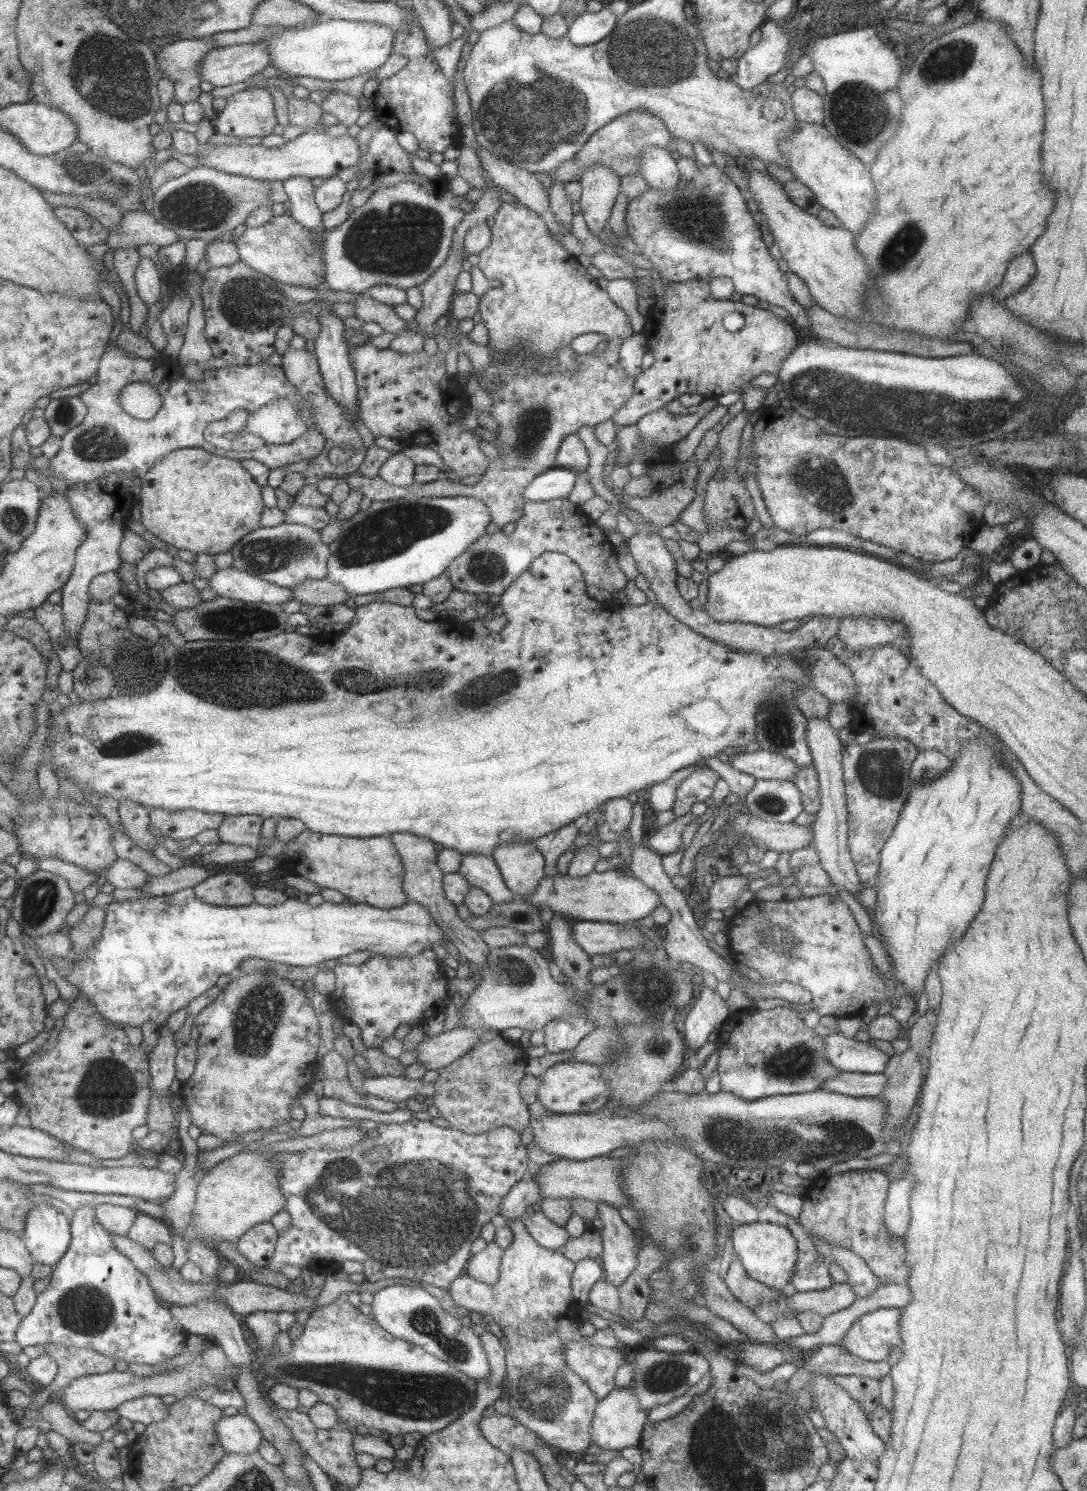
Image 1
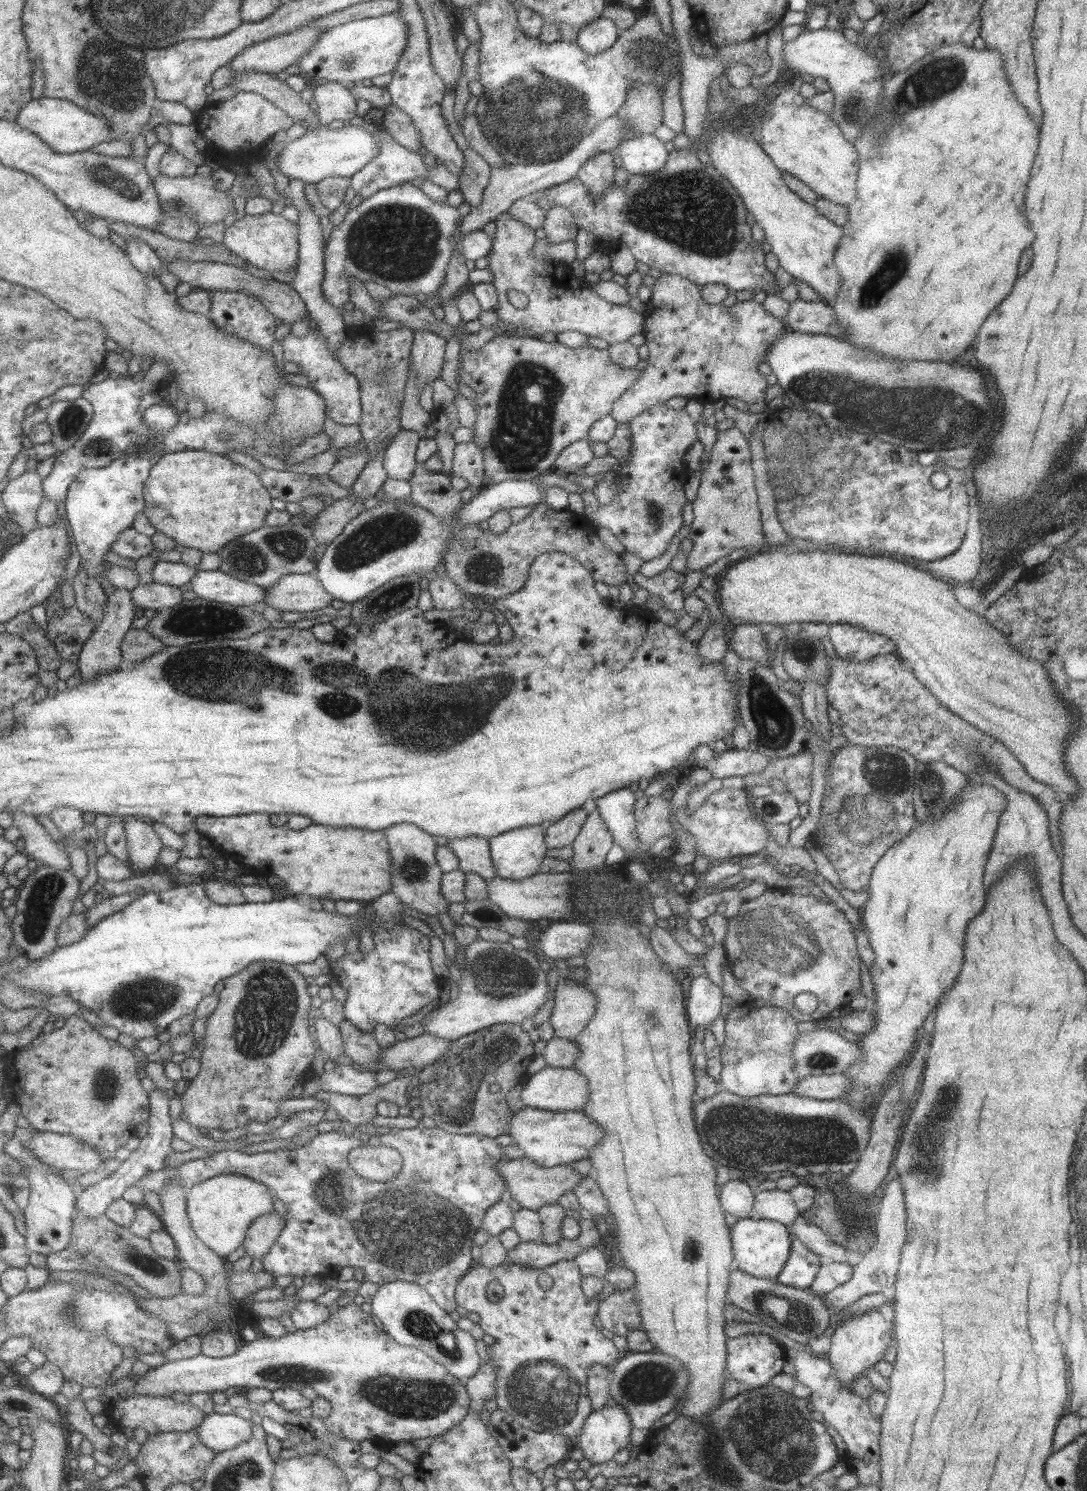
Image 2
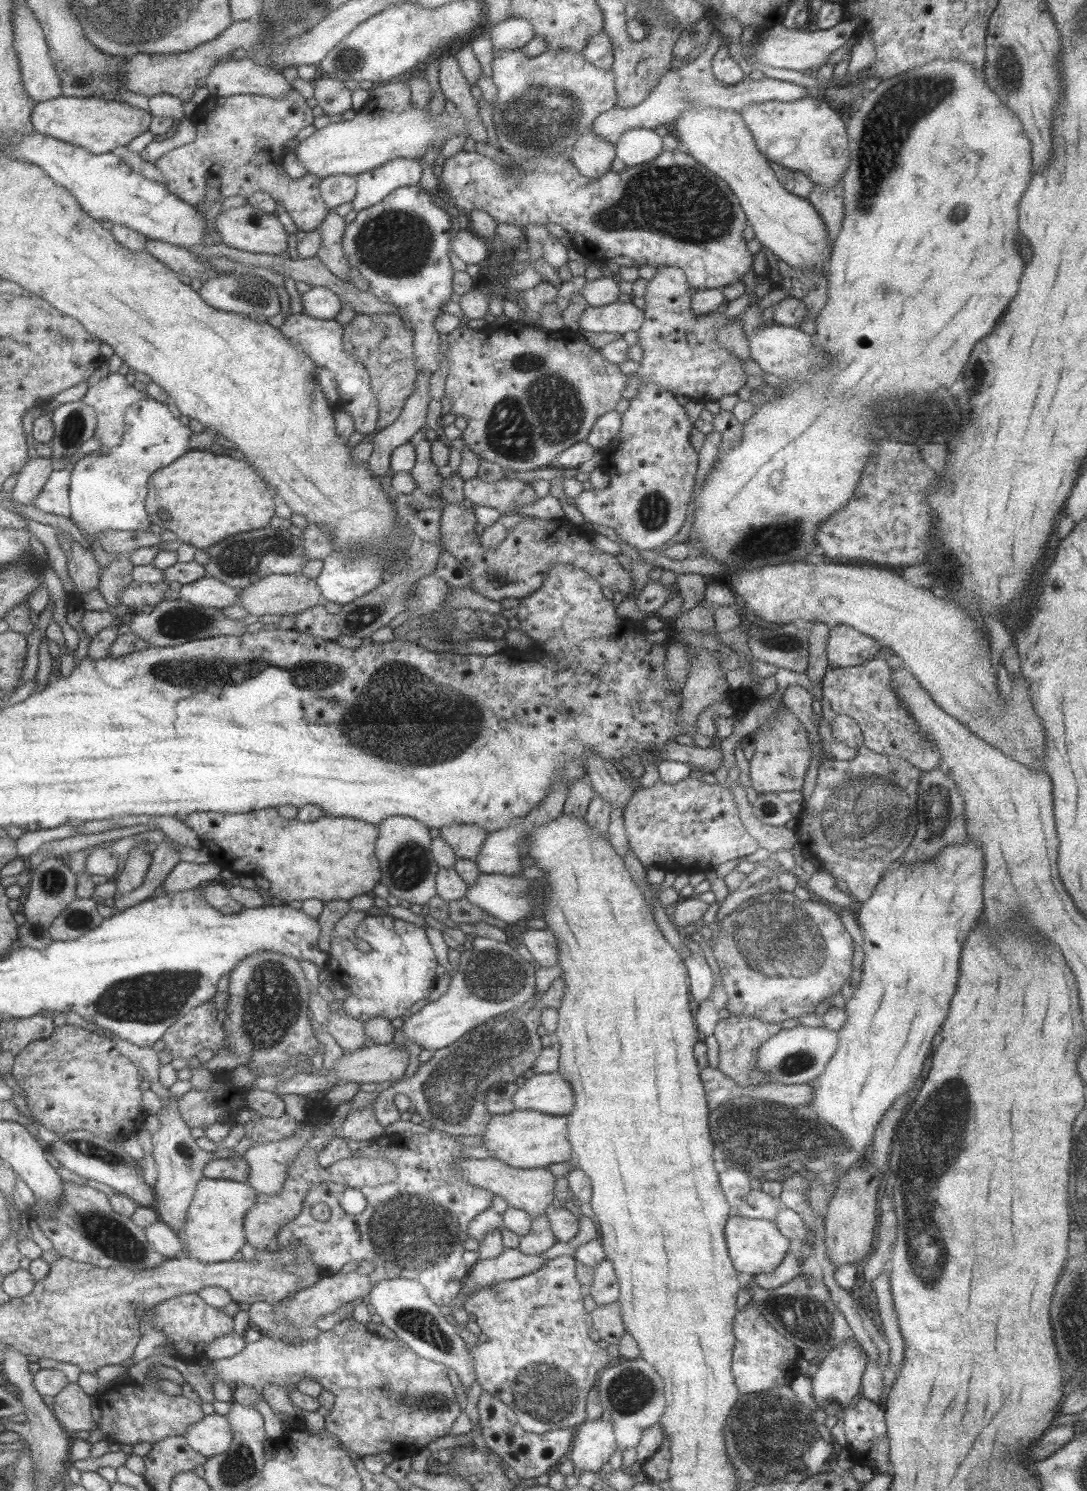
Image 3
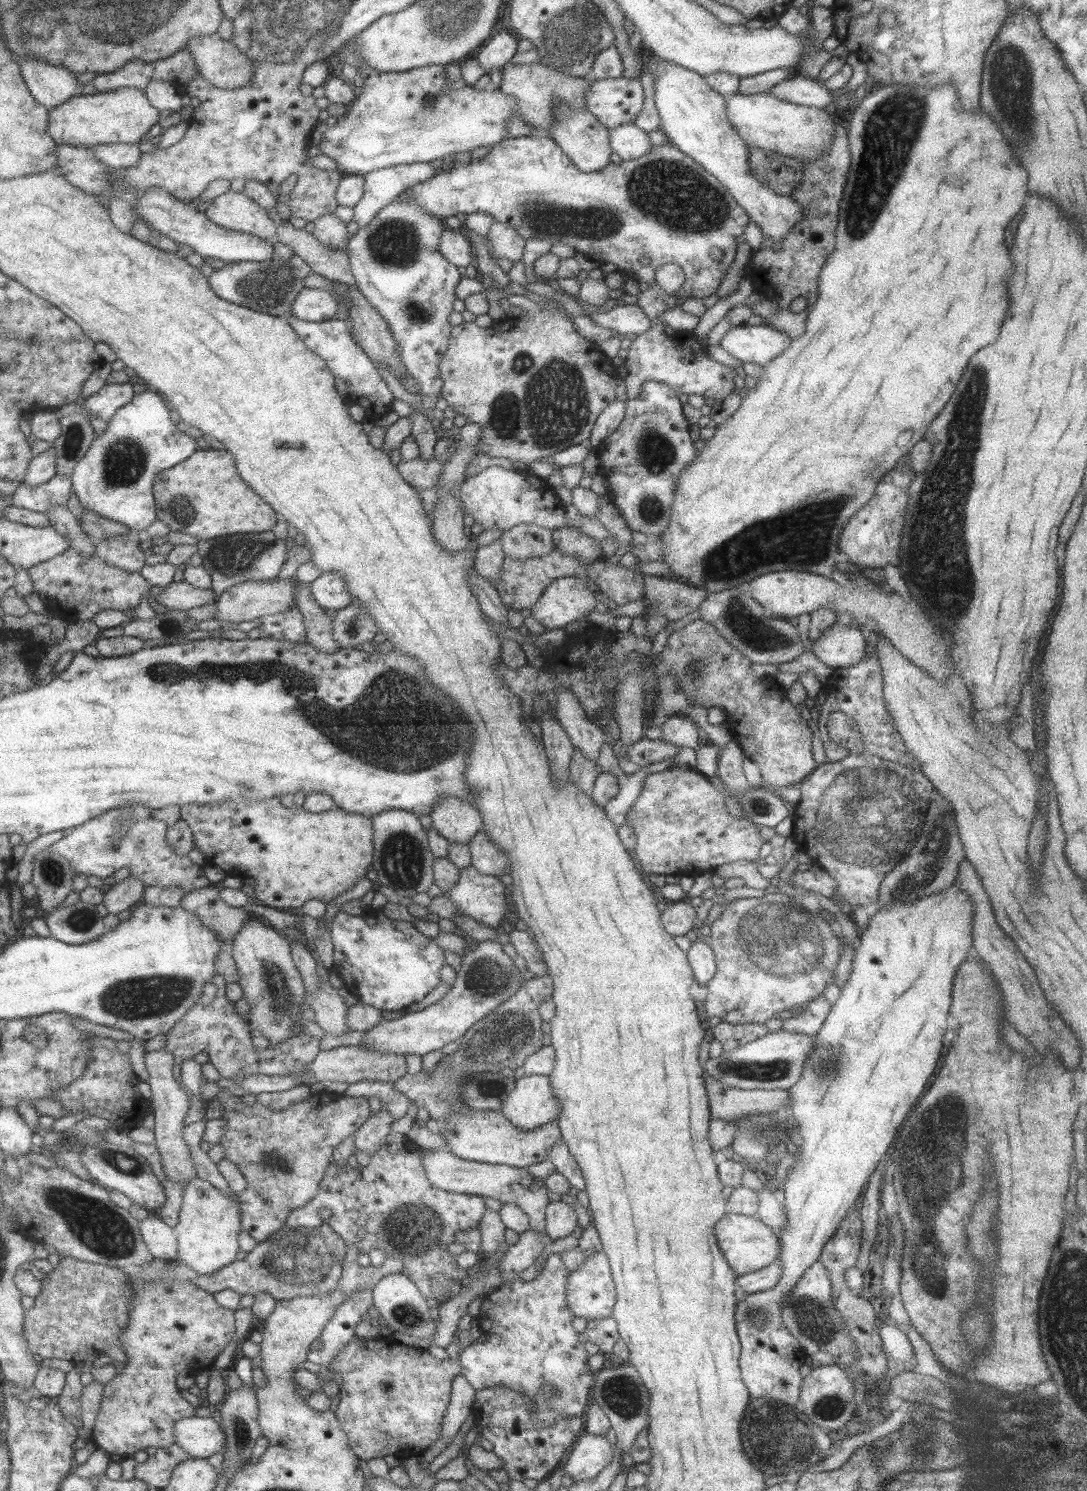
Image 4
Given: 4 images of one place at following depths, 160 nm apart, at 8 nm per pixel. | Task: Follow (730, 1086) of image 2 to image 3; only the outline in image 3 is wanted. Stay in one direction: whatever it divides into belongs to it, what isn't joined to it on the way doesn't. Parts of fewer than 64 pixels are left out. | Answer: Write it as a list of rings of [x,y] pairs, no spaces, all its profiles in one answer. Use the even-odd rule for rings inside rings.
[[[743,1014],[730,1015],[724,1020],[719,1020],[712,1034],[718,1043],[719,1061],[716,1068],[734,1080],[737,1086],[757,1086],[765,1083],[764,1074],[756,1070],[756,1056],[763,1042],[781,1031],[781,1023],[763,1022]]]

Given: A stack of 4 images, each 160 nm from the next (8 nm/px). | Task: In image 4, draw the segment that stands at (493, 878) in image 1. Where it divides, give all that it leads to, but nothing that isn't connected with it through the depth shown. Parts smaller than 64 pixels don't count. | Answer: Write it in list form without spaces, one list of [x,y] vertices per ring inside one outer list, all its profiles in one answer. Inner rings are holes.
[[[443,797],[431,809],[432,828],[450,843],[468,844],[482,828],[478,810],[469,803],[453,797]]]

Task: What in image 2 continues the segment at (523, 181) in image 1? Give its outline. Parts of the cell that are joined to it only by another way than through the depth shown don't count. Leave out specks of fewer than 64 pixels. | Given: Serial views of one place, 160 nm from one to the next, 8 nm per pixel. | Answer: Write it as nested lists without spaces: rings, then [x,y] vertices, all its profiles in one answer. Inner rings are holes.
[[[474,113],[464,116],[461,128],[467,141],[467,146],[481,156],[490,168],[501,168],[504,166],[505,162],[501,155],[486,141]]]

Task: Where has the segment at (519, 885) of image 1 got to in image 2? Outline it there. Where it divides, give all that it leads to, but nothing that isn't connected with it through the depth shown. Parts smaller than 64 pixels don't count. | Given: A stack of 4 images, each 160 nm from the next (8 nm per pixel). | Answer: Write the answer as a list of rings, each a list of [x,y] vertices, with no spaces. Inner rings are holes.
[[[548,824],[522,826],[488,839],[497,877],[521,881],[538,873],[539,864],[547,852],[544,832]]]

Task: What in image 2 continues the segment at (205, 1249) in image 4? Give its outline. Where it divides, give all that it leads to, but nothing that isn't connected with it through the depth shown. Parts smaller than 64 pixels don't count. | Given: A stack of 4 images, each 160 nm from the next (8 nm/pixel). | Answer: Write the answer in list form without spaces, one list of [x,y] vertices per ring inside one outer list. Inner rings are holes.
[[[220,1174],[194,1186],[186,1197],[189,1219],[195,1233],[224,1259],[239,1246],[244,1247],[247,1234],[256,1219],[276,1210],[272,1190],[265,1183],[244,1174]]]

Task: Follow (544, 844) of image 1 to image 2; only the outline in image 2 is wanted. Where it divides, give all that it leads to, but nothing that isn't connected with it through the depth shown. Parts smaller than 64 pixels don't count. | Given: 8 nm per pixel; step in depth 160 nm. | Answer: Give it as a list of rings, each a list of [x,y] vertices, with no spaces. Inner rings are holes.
[[[589,799],[579,809],[565,814],[559,821],[553,821],[551,824],[548,824],[544,832],[546,847],[551,850],[551,848],[569,846],[580,831],[585,818],[595,810],[595,801]]]

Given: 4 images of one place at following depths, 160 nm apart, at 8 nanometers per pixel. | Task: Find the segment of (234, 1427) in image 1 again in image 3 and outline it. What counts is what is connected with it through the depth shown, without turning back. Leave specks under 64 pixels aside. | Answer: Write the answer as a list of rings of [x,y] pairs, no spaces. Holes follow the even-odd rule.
[[[211,1413],[186,1434],[190,1445],[209,1458],[227,1452],[234,1442],[234,1428],[226,1415]]]

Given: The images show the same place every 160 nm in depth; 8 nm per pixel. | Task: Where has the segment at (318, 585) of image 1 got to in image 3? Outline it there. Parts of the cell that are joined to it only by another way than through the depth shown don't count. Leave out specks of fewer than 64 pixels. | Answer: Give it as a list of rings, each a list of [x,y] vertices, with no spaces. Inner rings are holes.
[[[300,572],[295,574],[270,575],[240,591],[239,606],[245,608],[249,614],[263,616],[263,614],[297,615],[302,610],[317,606],[324,600],[315,579],[305,577]]]

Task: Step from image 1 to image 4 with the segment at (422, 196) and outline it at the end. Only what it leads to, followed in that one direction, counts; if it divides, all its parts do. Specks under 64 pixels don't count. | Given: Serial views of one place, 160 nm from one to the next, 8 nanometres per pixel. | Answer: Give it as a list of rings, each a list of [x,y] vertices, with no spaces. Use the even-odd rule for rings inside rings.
[[[401,193],[348,238],[345,250],[356,287],[387,324],[391,338],[400,348],[401,362],[408,375],[420,386],[419,392],[422,396],[434,395],[437,399],[441,396],[442,385],[438,366],[448,345],[452,328],[448,322],[449,313],[456,299],[455,288],[461,278],[457,267],[449,264],[438,251],[440,234],[446,228],[444,220],[429,214],[407,193]],[[303,288],[295,298],[291,314],[303,322],[323,322],[333,319],[339,305],[325,290]]]

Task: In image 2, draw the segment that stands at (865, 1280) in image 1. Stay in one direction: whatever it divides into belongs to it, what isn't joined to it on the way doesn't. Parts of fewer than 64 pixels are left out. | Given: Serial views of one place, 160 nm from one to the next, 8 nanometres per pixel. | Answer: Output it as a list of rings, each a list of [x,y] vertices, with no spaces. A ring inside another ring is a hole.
[[[797,1214],[797,1219],[793,1220],[793,1225],[790,1228],[791,1236],[797,1237],[797,1240],[811,1250],[813,1254],[819,1257],[830,1259],[831,1262],[841,1262],[852,1264],[855,1257],[848,1258],[845,1256],[846,1251],[839,1247],[839,1244],[834,1244],[827,1236],[823,1234],[817,1226],[811,1225],[807,1220],[803,1219],[800,1214]]]

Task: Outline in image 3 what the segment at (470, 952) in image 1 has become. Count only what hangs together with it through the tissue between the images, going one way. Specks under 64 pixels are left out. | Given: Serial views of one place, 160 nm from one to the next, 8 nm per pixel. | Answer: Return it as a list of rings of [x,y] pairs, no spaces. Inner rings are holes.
[[[391,816],[379,824],[375,841],[375,856],[379,861],[379,881],[396,899],[407,900],[410,904],[427,904],[435,896],[437,864],[431,854],[428,828],[413,818]]]

